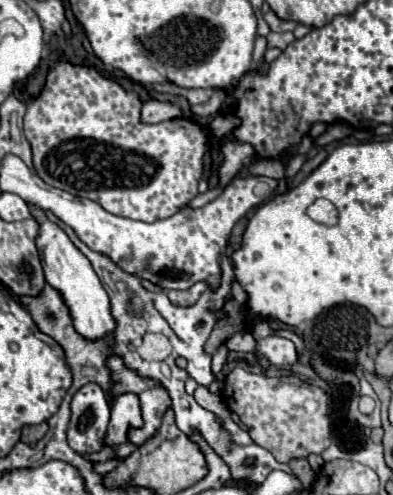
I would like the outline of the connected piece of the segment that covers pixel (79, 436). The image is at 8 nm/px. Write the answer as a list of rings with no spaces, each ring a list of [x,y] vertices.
[[[96,383],[76,391],[70,403],[70,425],[66,431],[68,445],[78,453],[96,453],[102,447],[106,425],[110,421],[110,403]]]

